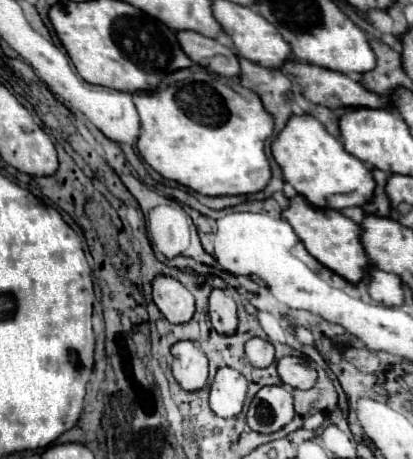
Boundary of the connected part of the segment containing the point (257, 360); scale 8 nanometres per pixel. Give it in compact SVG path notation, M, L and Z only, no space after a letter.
M253 337L249 339L249 343L245 343L245 357L253 367L269 367L275 361L275 349L269 341Z

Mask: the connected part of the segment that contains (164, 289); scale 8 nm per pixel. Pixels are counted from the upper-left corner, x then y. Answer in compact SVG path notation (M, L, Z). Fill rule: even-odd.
M157 275L151 287L155 305L171 323L187 323L193 317L195 299L185 287L181 287L181 283L177 283L177 279Z

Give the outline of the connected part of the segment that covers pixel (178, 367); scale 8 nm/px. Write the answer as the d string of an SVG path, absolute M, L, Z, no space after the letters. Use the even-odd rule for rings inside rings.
M177 341L171 347L173 375L185 391L197 391L207 383L207 357L193 341Z

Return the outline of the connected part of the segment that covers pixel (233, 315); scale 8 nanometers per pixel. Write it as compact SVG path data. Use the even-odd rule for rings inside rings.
M213 289L209 297L209 315L217 333L231 335L237 329L237 305L223 289Z

